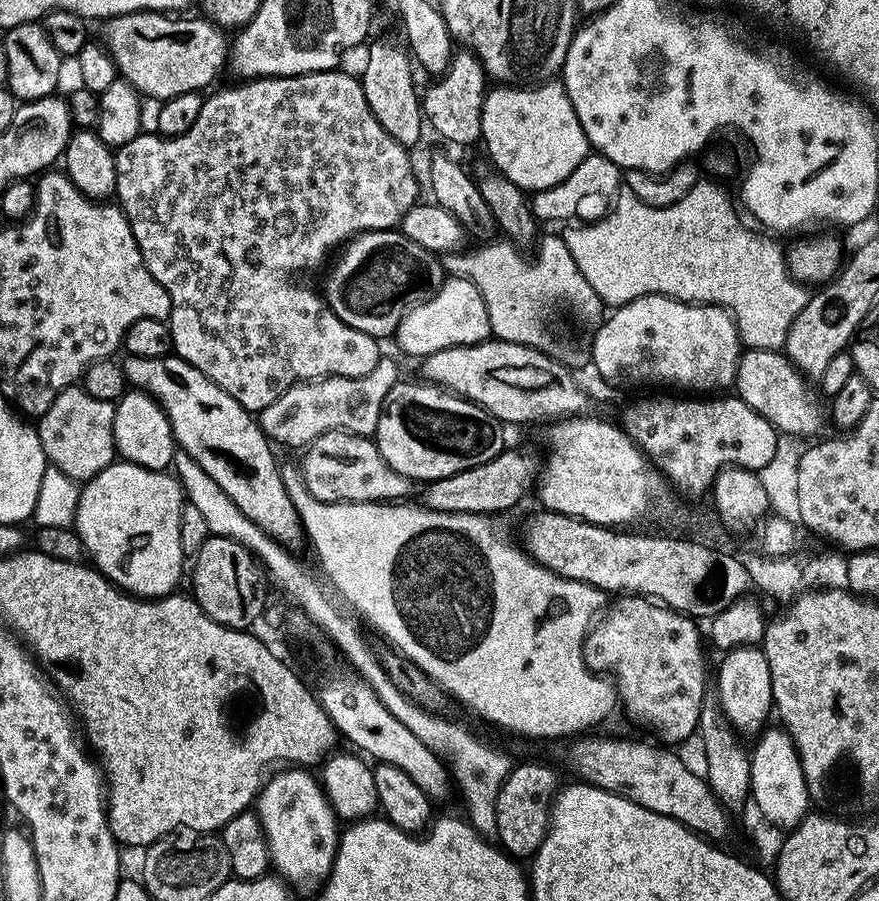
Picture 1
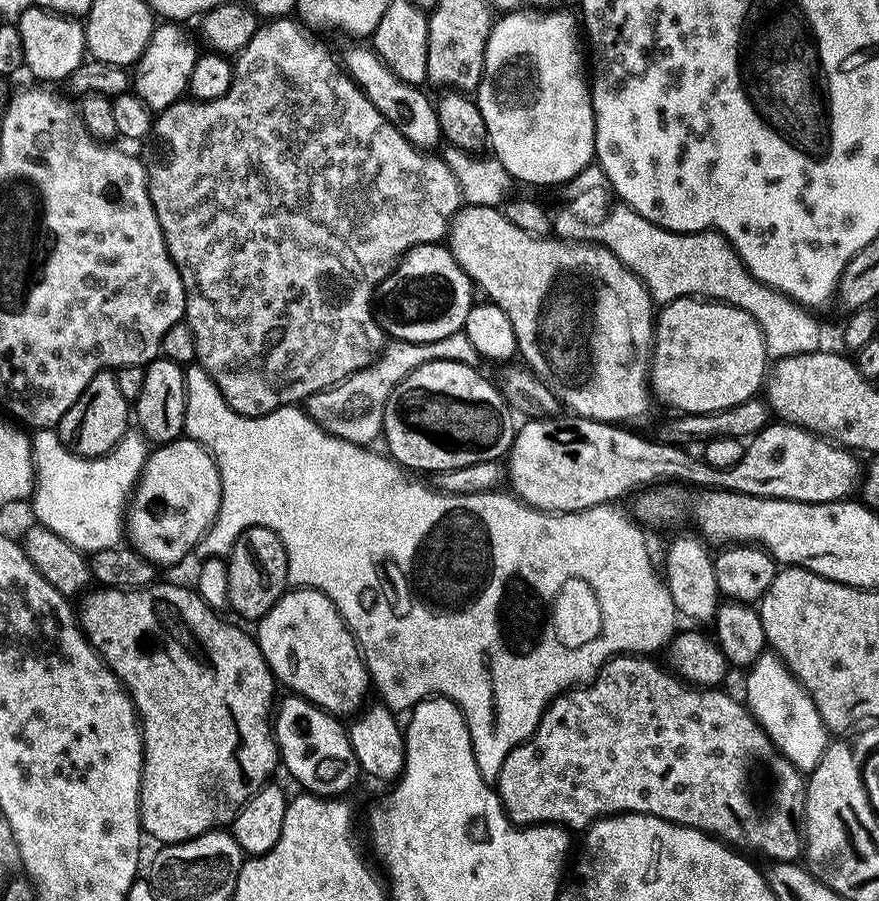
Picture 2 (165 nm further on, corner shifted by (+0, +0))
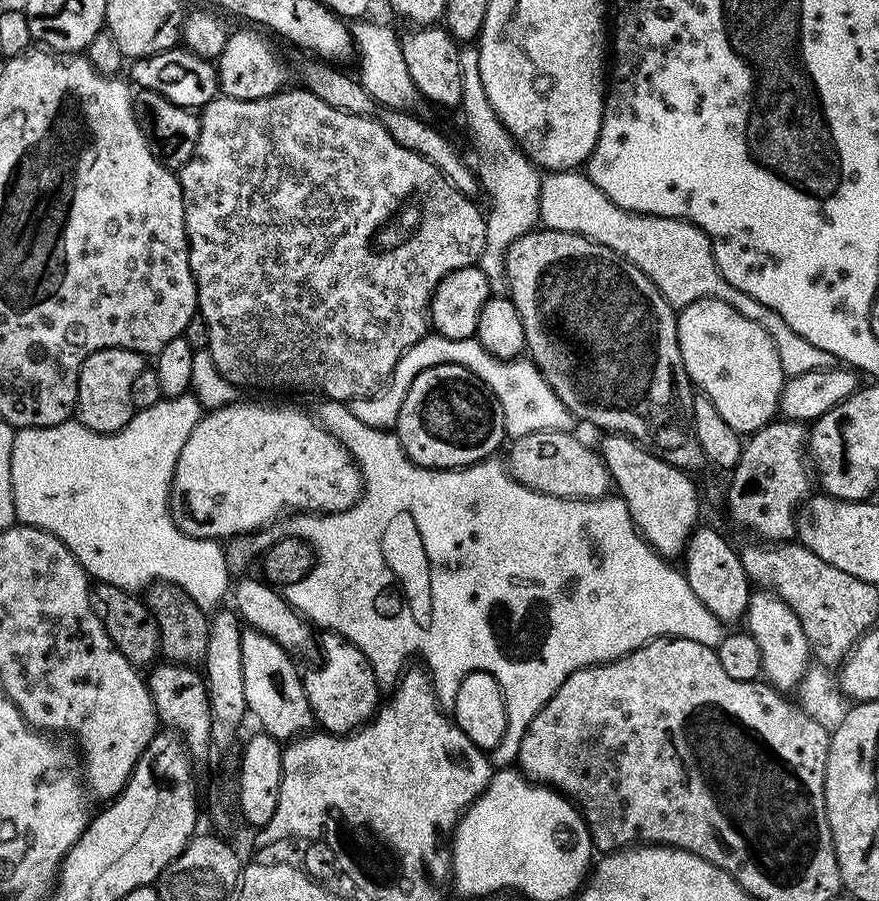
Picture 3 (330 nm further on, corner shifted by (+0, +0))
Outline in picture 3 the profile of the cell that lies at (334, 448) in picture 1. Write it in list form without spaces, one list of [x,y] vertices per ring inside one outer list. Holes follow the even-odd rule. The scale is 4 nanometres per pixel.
[[[542,429],[511,441],[506,467],[520,484],[563,500],[599,500],[609,495],[614,481],[595,447],[583,444],[571,431]]]

